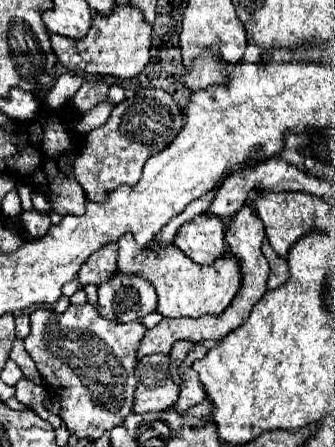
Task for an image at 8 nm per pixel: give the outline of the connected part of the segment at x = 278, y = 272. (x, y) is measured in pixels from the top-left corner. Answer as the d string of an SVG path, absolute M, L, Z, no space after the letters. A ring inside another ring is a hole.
M267 239L263 241L263 247L261 247L261 249L263 249L263 255L267 257L269 267L271 267L271 271L269 271L269 281L267 281L267 289L275 289L275 287L283 285L283 283L289 279L287 261L285 261L279 253L273 251L273 247L269 245Z

